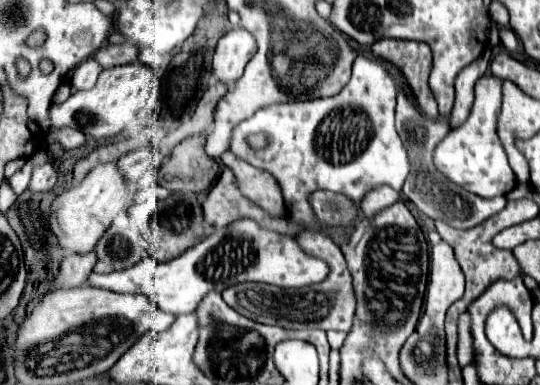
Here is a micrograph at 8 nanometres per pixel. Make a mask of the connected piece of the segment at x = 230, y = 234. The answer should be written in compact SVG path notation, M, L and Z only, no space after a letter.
M240 218L224 228L214 230L208 238L170 262L158 264L152 256L146 256L128 270L112 274L92 272L88 276L88 284L112 292L146 294L162 312L188 314L194 312L210 292L224 292L226 288L240 282L264 282L280 288L300 288L322 282L326 276L328 264L318 256L306 254L300 248L296 236L278 234L262 228L250 218Z

